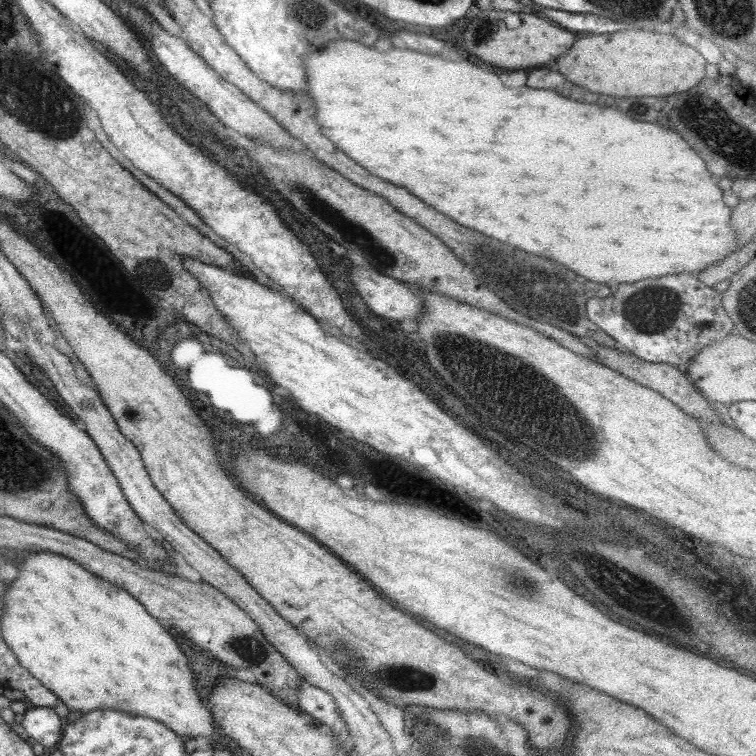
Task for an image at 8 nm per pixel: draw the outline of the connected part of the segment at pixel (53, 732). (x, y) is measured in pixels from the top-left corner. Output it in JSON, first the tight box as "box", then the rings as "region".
{"box":[20,707,64,748],"region":[[[33,707],[24,713],[20,724],[31,740],[35,740],[44,748],[49,748],[59,742],[64,723],[52,707]]]}

